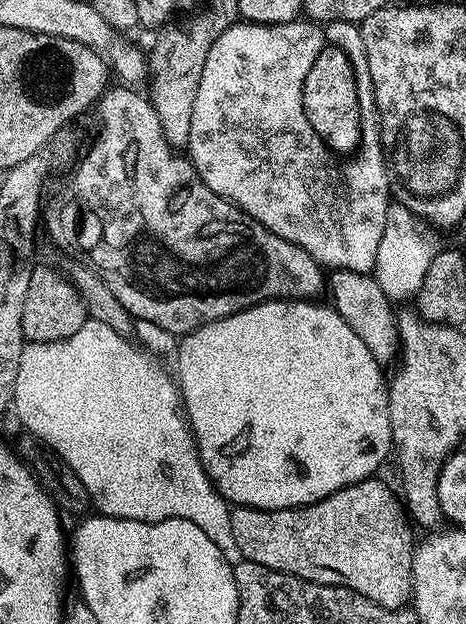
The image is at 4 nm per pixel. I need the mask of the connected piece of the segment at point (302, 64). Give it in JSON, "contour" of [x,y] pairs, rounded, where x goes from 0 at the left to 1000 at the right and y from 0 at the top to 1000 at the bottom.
{"contour":[[[509,34],[476,53],[451,72],[451,85],[442,91],[442,104],[433,111],[433,130],[425,130],[425,155],[416,155],[416,188],[408,188],[408,220],[399,247],[421,266],[421,276],[433,284],[468,316],[494,321],[504,332],[515,333],[545,354],[554,354],[579,373],[639,393],[665,412],[674,412],[678,420],[704,431],[732,428],[751,431],[768,438],[798,438],[807,433],[807,413],[811,412],[811,393],[820,386],[820,367],[828,367],[828,348],[833,346],[833,329],[837,324],[837,308],[833,304],[833,264],[824,253],[824,236],[815,231],[815,192],[807,181],[807,157],[798,147],[798,131],[788,111],[775,112],[768,120],[768,138],[773,143],[773,234],[760,252],[747,252],[736,261],[732,250],[715,244],[710,236],[695,231],[695,223],[682,213],[674,213],[674,200],[657,188],[657,175],[648,162],[648,149],[657,136],[657,117],[674,104],[674,91],[700,72],[695,63],[697,45],[667,34],[633,34],[601,38],[562,38]]]}

